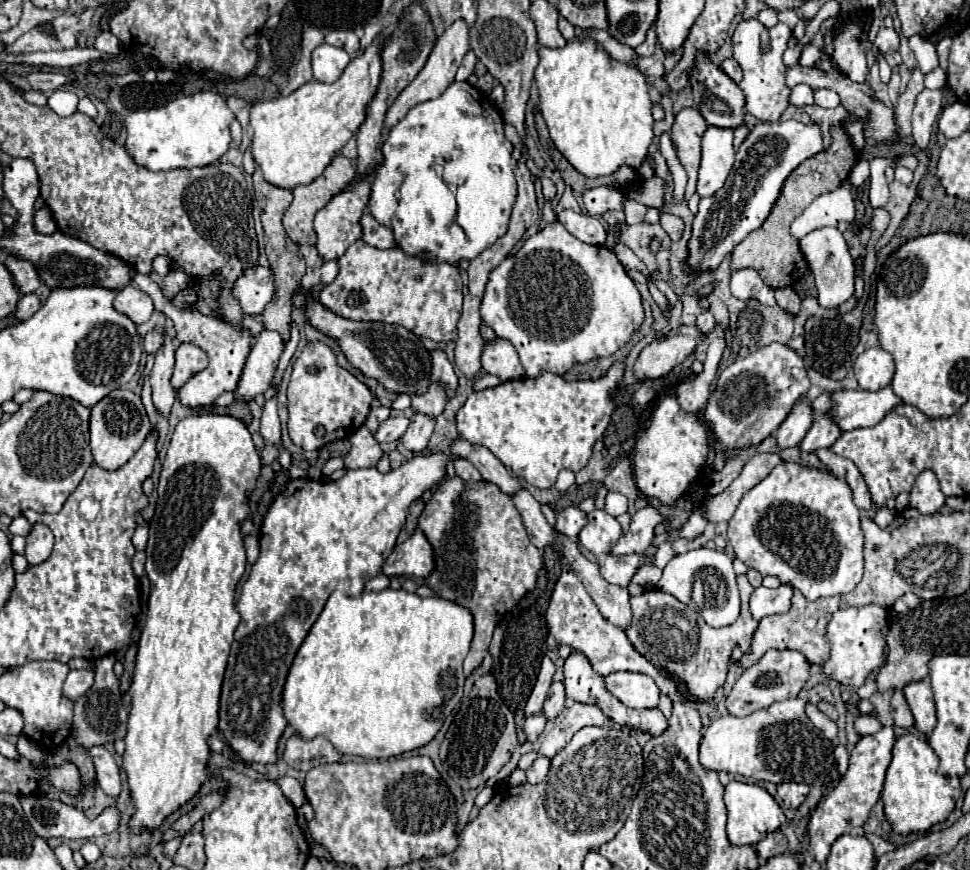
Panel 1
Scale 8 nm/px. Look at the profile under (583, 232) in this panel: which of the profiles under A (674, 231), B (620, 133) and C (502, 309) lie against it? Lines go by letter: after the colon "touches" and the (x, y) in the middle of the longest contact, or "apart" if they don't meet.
A: apart
B: apart
C: touches (575, 236)

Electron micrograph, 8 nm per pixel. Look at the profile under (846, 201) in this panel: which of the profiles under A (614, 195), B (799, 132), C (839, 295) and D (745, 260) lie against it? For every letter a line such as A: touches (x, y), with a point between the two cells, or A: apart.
A: apart
B: apart
C: touches (823, 226)
D: touches (809, 205)

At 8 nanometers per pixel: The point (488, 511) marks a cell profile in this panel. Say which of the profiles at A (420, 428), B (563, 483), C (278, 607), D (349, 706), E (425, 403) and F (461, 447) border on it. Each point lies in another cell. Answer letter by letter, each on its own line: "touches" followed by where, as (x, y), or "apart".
A: apart
B: apart
C: touches (439, 482)
D: touches (471, 615)
E: apart
F: touches (497, 487)

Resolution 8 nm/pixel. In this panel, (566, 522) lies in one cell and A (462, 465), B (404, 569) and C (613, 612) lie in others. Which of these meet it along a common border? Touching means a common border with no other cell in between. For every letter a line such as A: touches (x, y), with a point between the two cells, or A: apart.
A: apart
B: apart
C: touches (566, 536)

